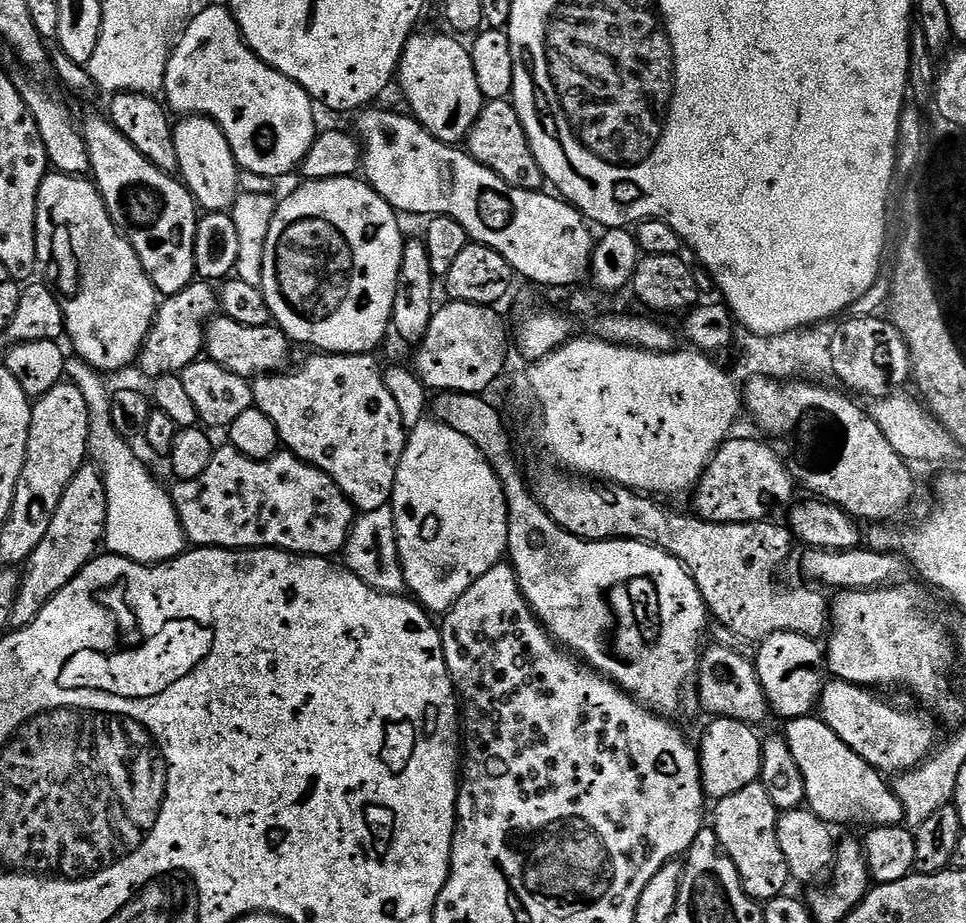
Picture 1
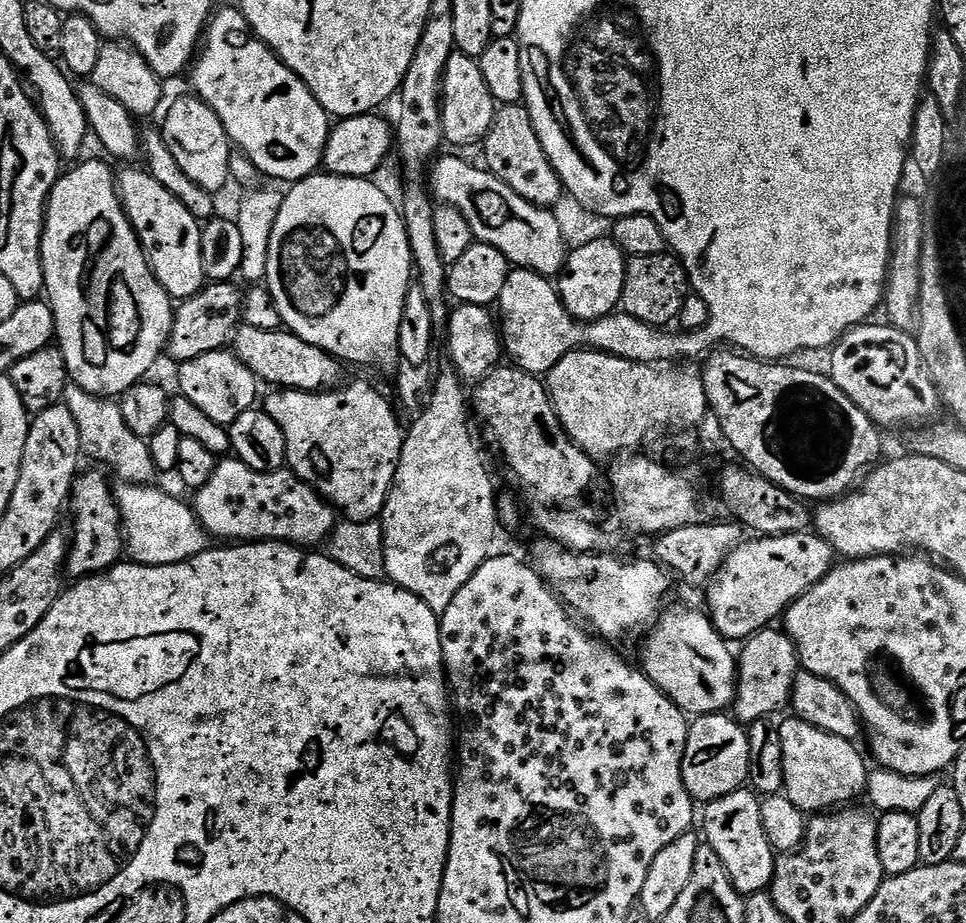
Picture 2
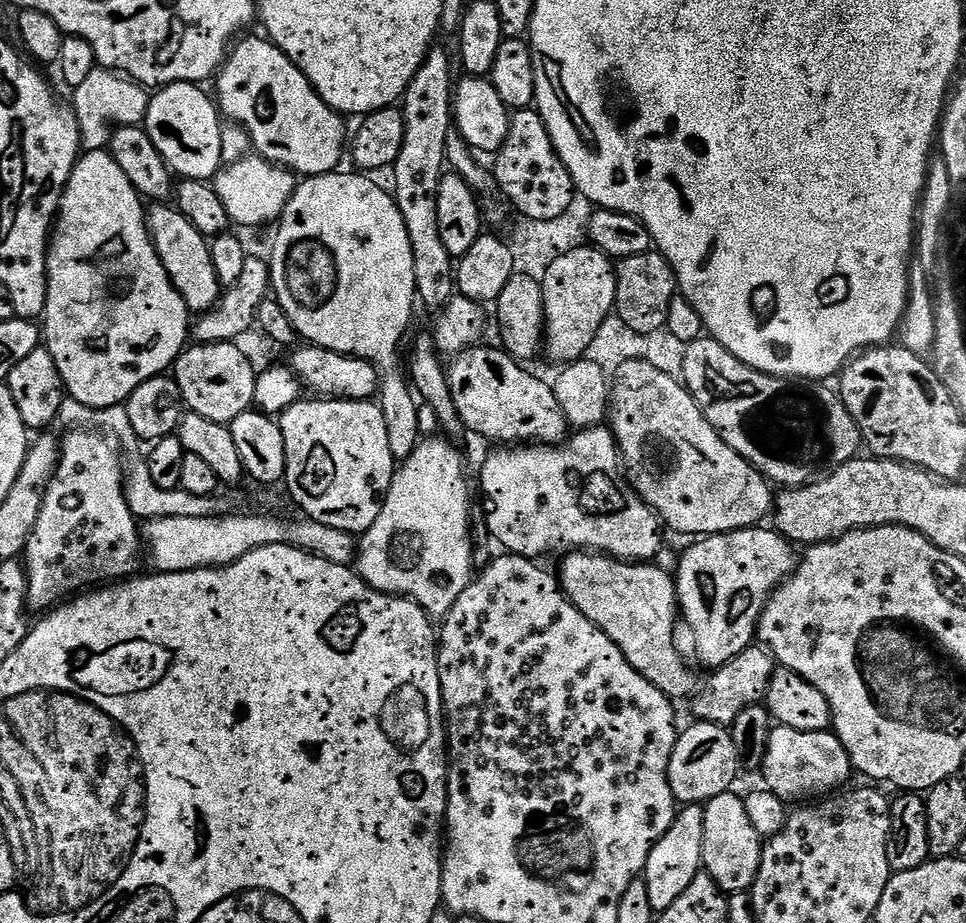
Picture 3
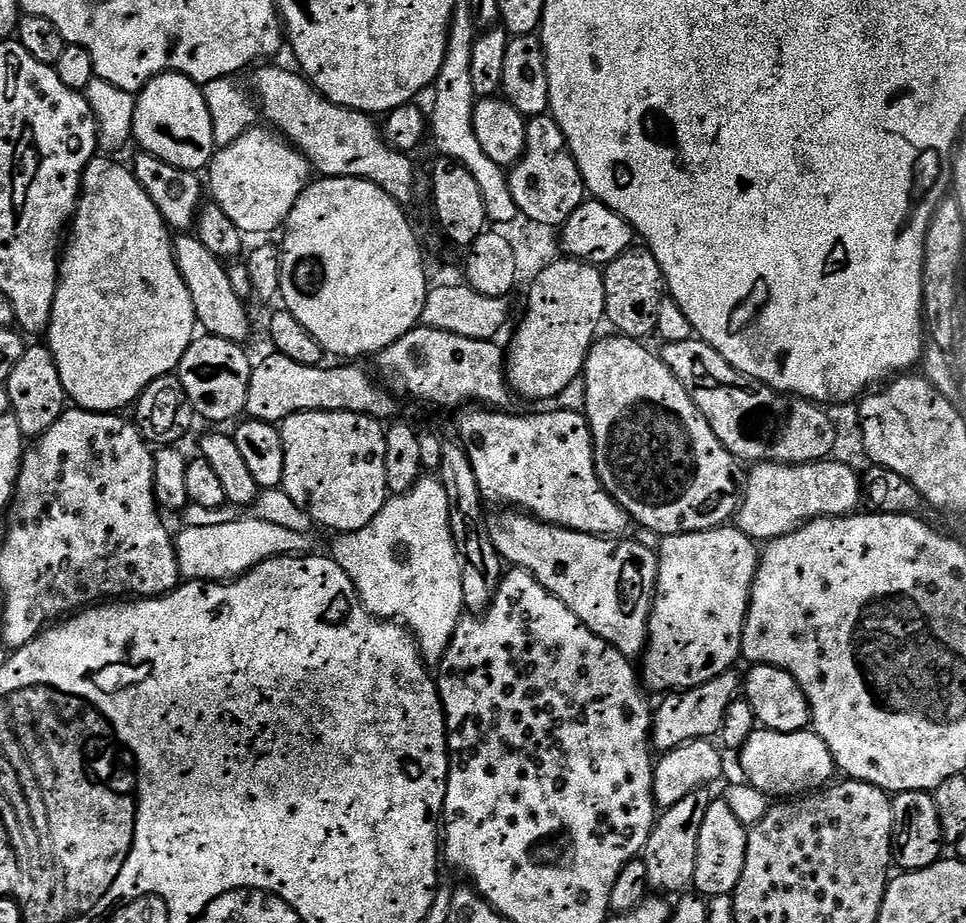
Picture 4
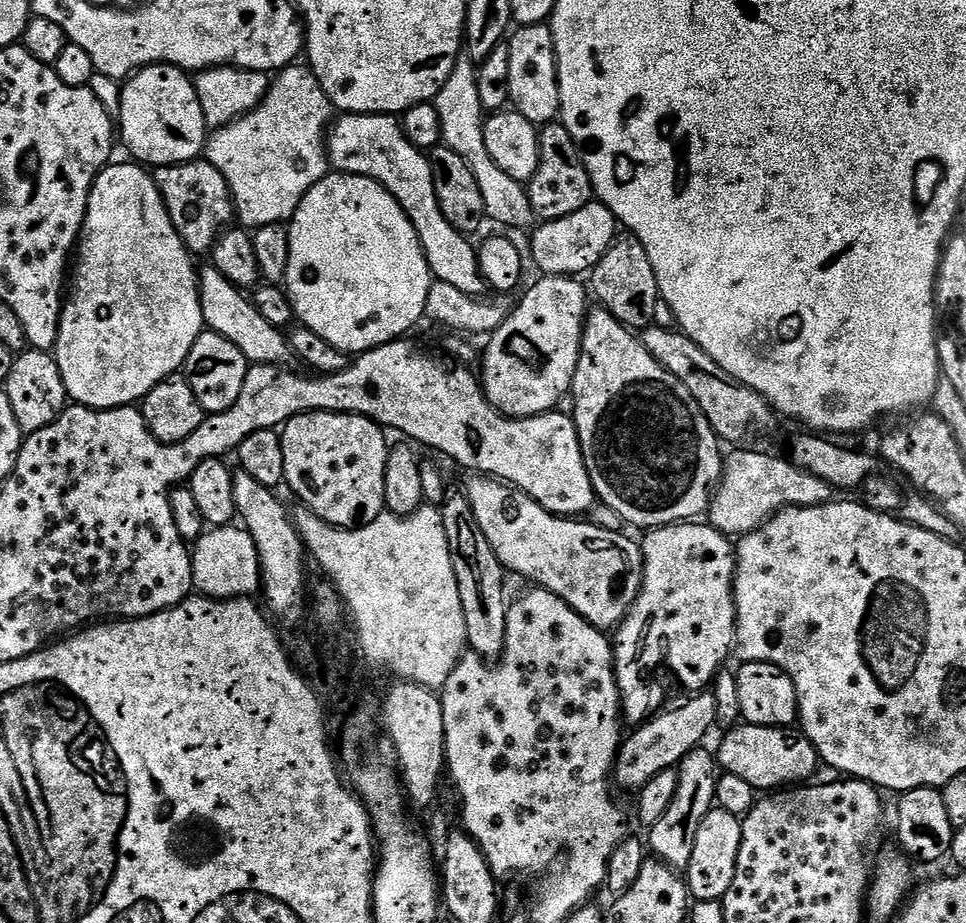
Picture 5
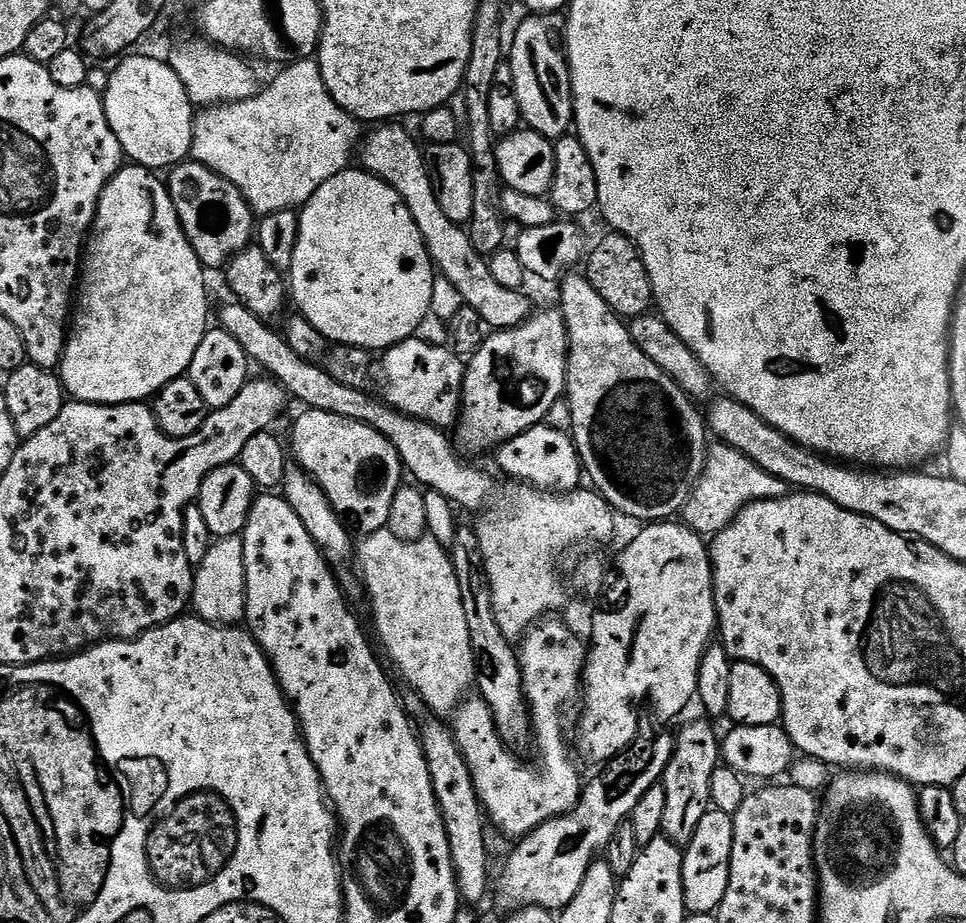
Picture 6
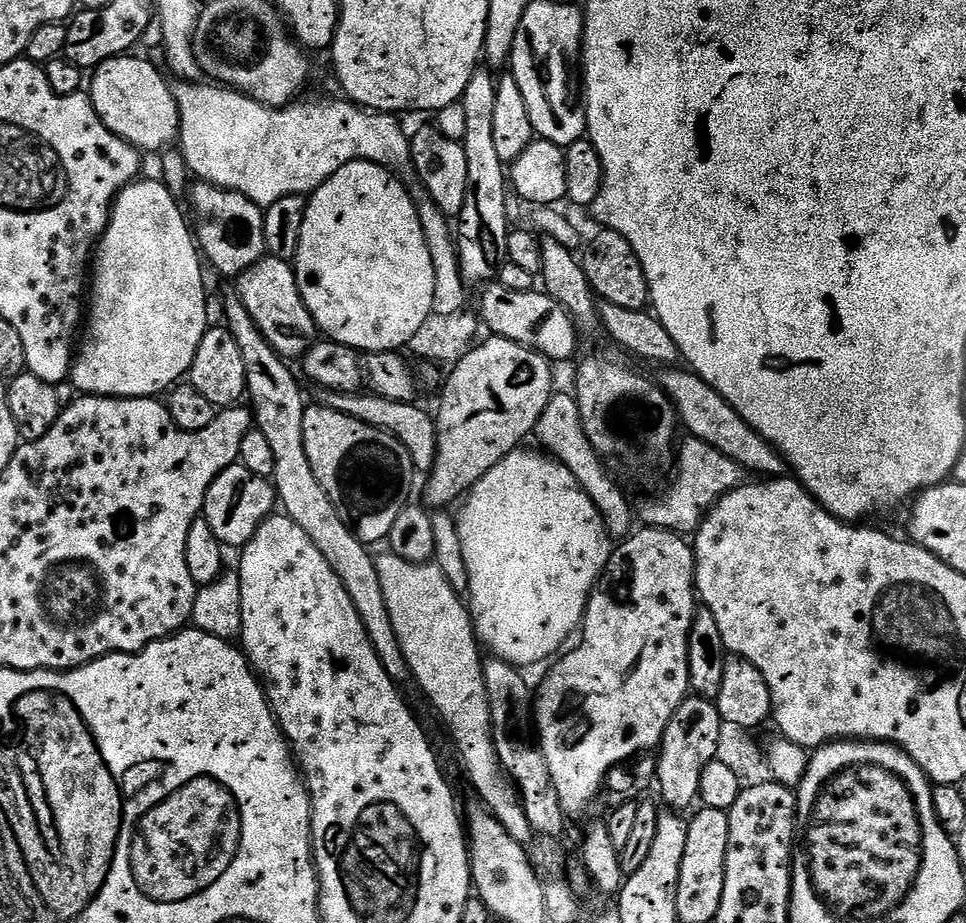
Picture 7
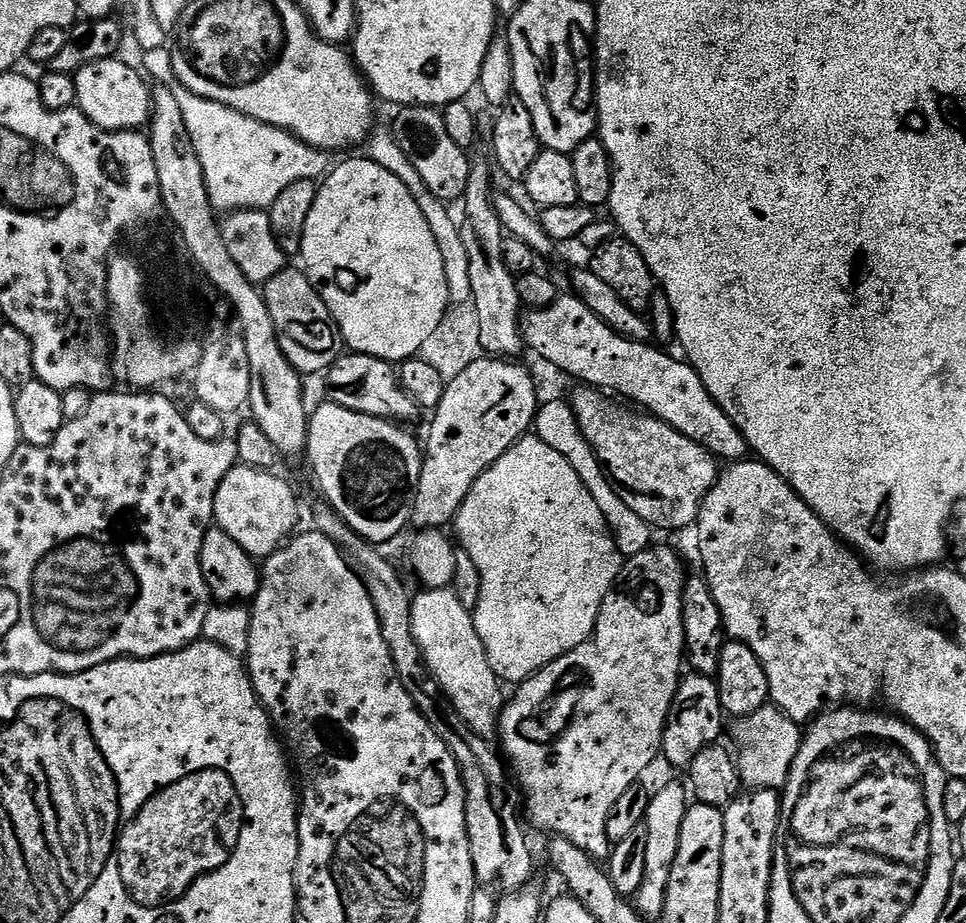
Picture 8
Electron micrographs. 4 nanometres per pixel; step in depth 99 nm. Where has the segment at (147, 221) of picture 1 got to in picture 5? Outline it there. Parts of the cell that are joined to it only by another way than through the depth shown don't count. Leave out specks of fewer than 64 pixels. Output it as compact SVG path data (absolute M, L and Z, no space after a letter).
M211 266L201 267L198 272L198 283L200 285L200 305L207 331L216 332L222 338L234 342L234 346L238 346L238 350L242 350L249 365L279 364L288 366L293 363L292 347L288 344L287 335L281 329L275 328L270 322L266 322L266 318L262 318L262 314L253 306L251 299L241 289L231 284L218 269Z

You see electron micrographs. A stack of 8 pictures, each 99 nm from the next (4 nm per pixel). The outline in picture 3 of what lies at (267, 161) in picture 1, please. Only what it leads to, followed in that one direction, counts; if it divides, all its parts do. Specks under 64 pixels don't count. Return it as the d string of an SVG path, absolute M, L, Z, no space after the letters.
M245 35L240 45L229 51L218 75L215 77L215 99L221 113L233 125L240 125L252 139L253 149L265 160L278 168L286 168L297 177L324 176L341 167L340 159L346 156L346 136L344 140L344 120L312 88L312 83L290 62L290 58L271 40L260 36Z

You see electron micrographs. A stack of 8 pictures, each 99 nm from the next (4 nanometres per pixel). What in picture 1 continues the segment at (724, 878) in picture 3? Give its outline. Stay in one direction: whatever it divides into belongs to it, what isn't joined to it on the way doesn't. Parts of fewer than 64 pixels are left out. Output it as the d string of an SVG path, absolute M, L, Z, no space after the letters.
M757 782L738 790L738 794L715 801L714 807L716 813L713 816L711 813L711 827L715 828L724 852L734 862L748 897L757 902L767 902L785 895L787 888L784 887L790 884L790 873L786 858L782 858L782 846L778 846L778 809L774 802L770 802L770 794L766 794L766 790Z

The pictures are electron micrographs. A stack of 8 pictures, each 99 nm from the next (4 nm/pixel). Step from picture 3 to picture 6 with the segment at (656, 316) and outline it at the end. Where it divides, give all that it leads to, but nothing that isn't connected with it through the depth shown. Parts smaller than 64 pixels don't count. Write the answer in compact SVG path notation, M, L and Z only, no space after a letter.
M609 231L596 244L596 249L589 251L586 256L586 275L590 286L602 294L606 306L615 310L621 318L643 316L653 307L654 297L650 274L646 270L646 262L636 249L636 243L623 236L621 232Z

